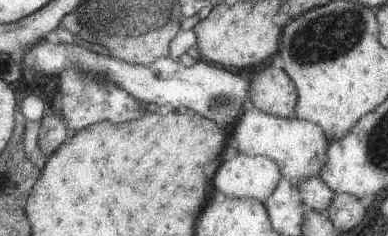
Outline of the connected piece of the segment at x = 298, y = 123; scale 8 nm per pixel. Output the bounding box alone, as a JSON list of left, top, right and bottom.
[229,108,336,212]

